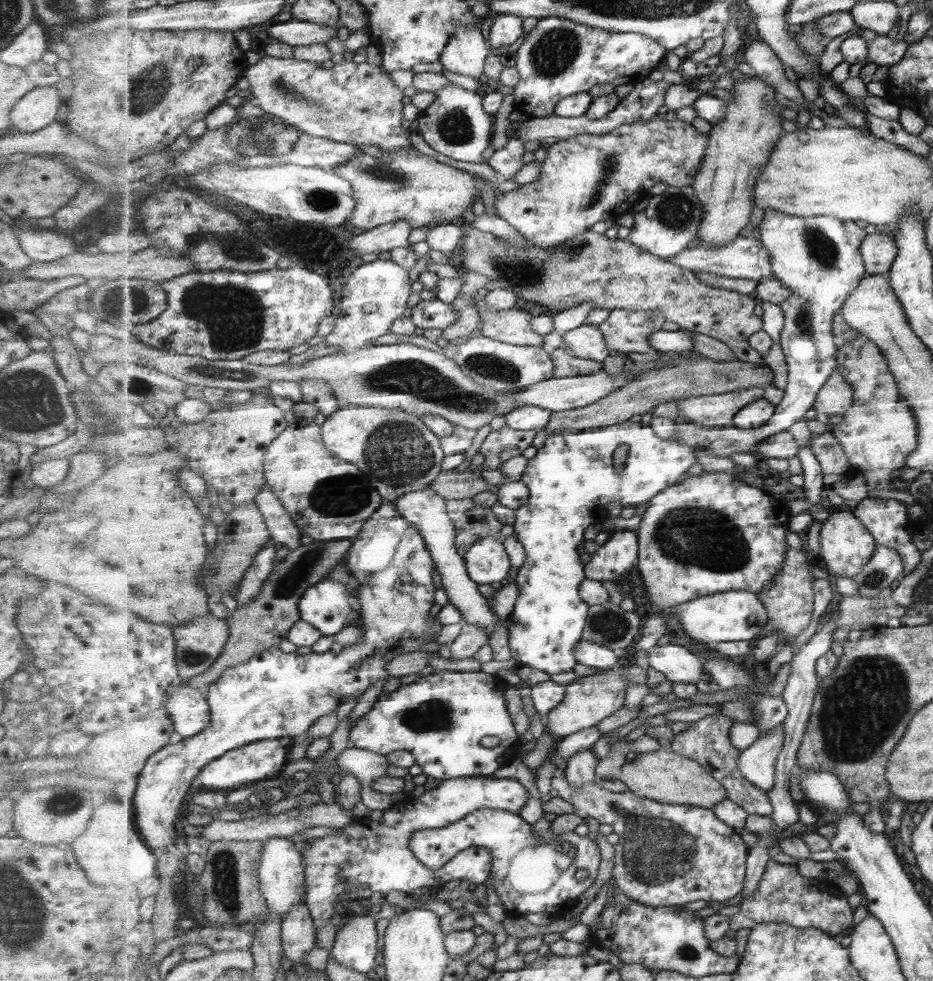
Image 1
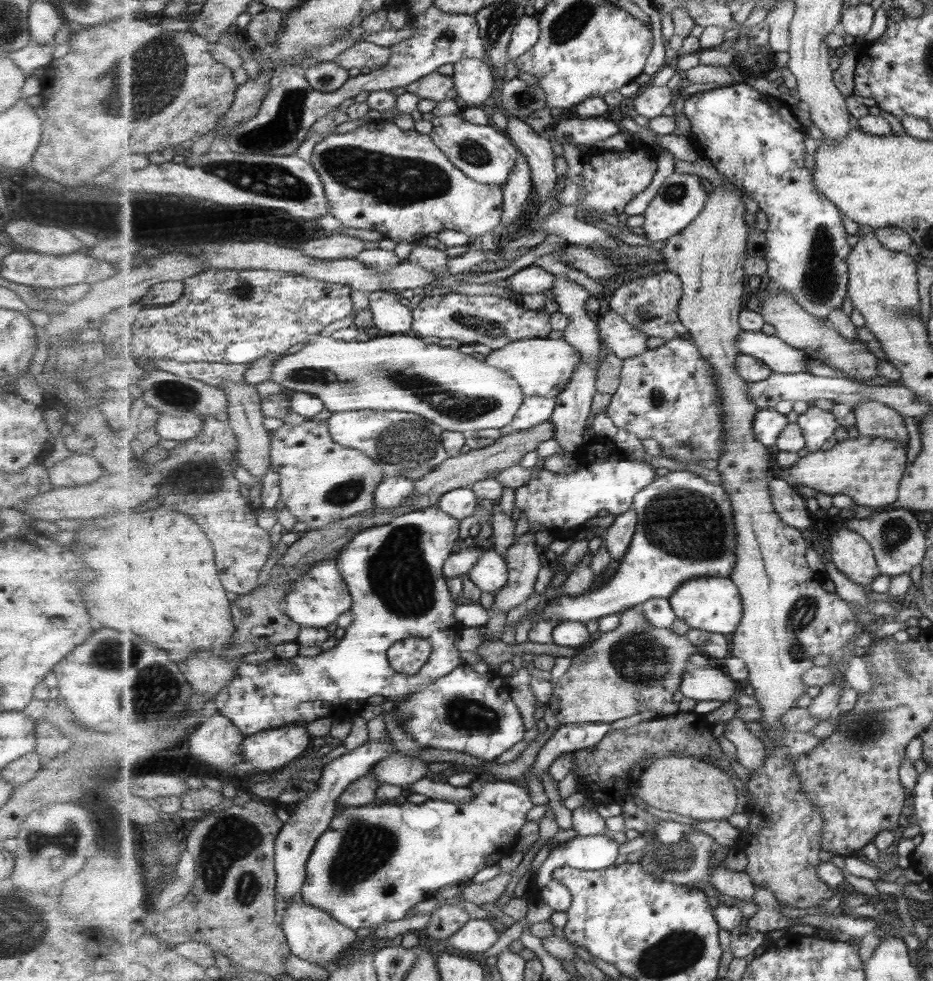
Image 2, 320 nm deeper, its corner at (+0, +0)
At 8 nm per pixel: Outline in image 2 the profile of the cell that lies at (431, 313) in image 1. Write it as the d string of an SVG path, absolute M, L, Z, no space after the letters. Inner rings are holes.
M450 292L424 297L413 311L414 334L419 338L427 336L437 336L440 339L454 338L463 344L485 344L493 351L519 340L549 338L553 332L552 313L547 312L547 308L532 310L524 303L513 302L497 294L471 296Z

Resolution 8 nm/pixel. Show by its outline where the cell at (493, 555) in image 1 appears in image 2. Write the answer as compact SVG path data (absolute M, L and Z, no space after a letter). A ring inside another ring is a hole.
M491 549L479 558L468 575L483 592L495 595L510 580L510 567L502 554Z

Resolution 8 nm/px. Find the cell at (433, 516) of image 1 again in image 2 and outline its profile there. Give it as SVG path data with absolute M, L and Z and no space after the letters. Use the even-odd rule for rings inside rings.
M384 478L374 494L374 502L379 507L392 509L412 499L415 480L404 478Z

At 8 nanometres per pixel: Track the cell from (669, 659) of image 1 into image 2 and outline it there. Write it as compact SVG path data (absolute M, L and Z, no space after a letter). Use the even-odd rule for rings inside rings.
M687 665L683 675L681 692L687 698L699 700L719 700L722 704L736 700L743 684L719 669L718 665Z

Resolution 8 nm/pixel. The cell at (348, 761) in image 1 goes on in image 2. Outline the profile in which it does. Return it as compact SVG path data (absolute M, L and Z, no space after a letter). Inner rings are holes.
M394 752L389 758L378 762L371 770L381 783L408 788L429 775L429 763L411 755Z

